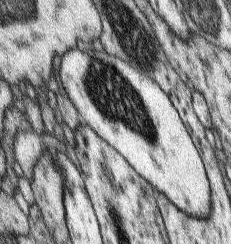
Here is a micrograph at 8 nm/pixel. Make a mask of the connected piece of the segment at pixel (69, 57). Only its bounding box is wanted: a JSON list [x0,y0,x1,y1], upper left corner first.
[59,50,212,218]

